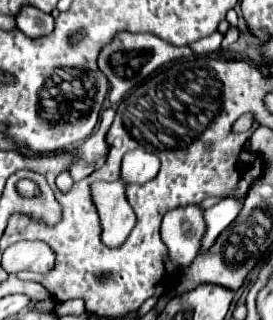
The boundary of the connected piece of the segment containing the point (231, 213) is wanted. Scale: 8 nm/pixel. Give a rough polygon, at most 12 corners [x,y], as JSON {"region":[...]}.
{"region":[[223,199],[203,211],[207,233],[199,255],[211,249],[215,237],[235,221],[241,203]]}

